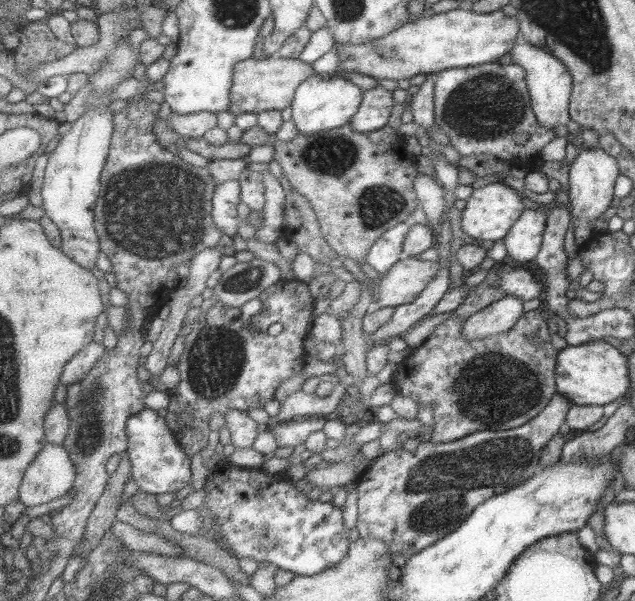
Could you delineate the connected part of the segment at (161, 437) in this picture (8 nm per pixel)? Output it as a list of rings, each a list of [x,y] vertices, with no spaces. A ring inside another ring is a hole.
[[[146,408],[135,414],[129,419],[127,430],[129,448],[125,452],[128,452],[134,467],[132,479],[140,490],[157,495],[179,492],[187,486],[193,488],[190,456],[182,444],[177,443],[167,420],[159,416],[159,412]]]

